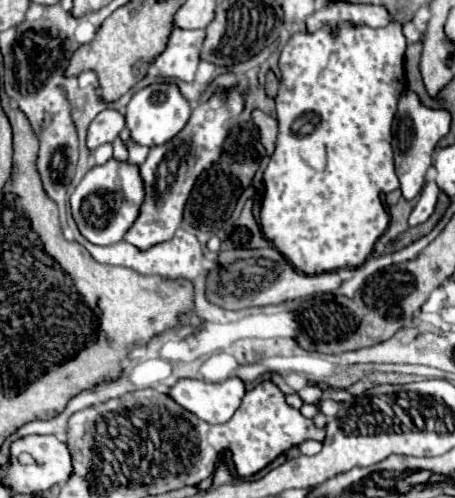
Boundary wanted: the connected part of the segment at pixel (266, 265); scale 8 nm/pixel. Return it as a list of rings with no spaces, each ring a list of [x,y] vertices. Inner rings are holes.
[[[229,249],[223,251],[217,259],[219,269],[209,277],[207,297],[211,303],[223,309],[245,309],[257,305],[275,305],[289,299],[309,297],[317,293],[331,293],[343,285],[339,273],[321,273],[321,275],[303,275],[297,271],[277,249]]]

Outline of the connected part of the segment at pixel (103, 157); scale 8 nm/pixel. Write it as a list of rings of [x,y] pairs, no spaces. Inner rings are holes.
[[[111,143],[99,145],[93,155],[95,155],[95,163],[97,163],[97,165],[103,165],[103,161],[109,161],[109,159],[113,157],[113,145],[111,145]]]

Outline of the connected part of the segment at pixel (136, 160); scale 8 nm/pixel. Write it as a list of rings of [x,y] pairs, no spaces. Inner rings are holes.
[[[131,139],[127,141],[127,149],[129,149],[129,163],[133,163],[133,165],[141,165],[141,163],[145,161],[147,153],[149,153],[147,147],[137,145],[137,143],[133,143]]]

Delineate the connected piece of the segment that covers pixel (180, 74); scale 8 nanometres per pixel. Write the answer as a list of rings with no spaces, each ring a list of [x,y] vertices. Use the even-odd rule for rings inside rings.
[[[175,27],[167,49],[155,59],[155,67],[163,77],[177,77],[183,81],[193,81],[197,65],[201,63],[201,45],[205,39],[203,29],[179,29]]]

